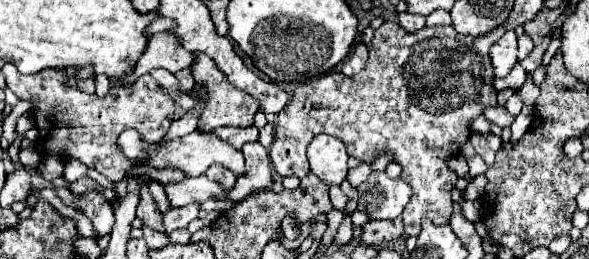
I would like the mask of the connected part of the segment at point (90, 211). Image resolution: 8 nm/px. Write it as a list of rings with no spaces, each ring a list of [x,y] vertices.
[[[60,188],[58,196],[64,202],[70,202],[70,206],[82,210],[92,220],[96,238],[102,238],[102,236],[110,234],[110,230],[114,228],[114,210],[112,210],[110,202],[100,192],[86,192],[80,200],[76,200],[76,204],[72,202],[72,194],[64,188]]]

